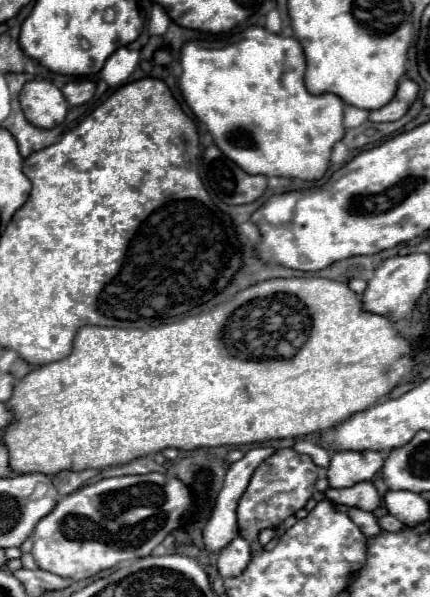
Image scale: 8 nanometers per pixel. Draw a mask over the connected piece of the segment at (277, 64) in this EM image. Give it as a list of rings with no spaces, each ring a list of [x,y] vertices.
[[[249,27],[241,33],[241,39],[223,49],[209,49],[207,41],[191,41],[181,49],[181,79],[179,89],[195,117],[203,121],[213,135],[215,145],[231,157],[245,173],[267,177],[291,177],[303,181],[317,181],[329,167],[333,145],[343,139],[345,129],[359,127],[369,119],[367,111],[345,105],[337,95],[311,95],[305,89],[305,57],[295,37],[281,37],[269,33],[263,27]]]

